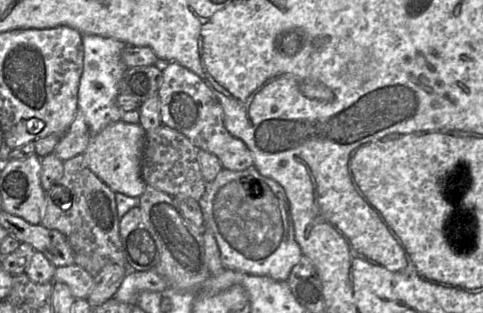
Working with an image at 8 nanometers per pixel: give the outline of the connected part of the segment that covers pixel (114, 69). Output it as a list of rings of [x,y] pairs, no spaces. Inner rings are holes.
[[[82,35],[83,73],[78,90],[78,108],[83,114],[91,137],[100,133],[111,123],[118,122],[126,112],[117,106],[120,82],[128,69],[122,61],[121,53],[126,46],[117,39],[99,35]]]

